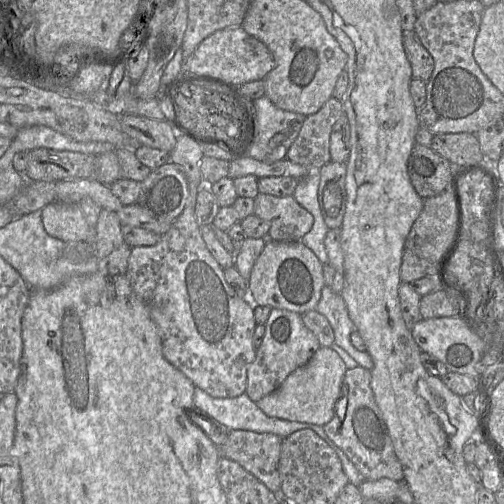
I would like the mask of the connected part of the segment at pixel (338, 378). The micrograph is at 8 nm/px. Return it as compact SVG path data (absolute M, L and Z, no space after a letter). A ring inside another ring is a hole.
M316 310L307 311L301 317L305 326L317 337L320 348L308 363L288 375L279 388L255 404L269 417L324 426L334 416L334 405L340 396L347 368L340 356L330 348L334 343L334 332L326 317Z

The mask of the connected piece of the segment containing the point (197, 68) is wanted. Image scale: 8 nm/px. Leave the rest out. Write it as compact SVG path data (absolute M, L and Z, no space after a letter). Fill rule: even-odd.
M230 26L215 31L196 47L187 61L183 60L183 73L205 74L236 86L263 80L273 68L274 60L270 50L263 42L249 35L242 26Z

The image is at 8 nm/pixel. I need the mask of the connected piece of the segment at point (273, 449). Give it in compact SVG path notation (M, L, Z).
M234 430L229 432L227 442L218 449L221 457L237 462L270 491L279 495L279 459L283 439L272 433Z

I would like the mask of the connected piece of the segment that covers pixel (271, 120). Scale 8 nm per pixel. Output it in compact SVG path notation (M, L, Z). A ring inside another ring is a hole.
M263 95L248 106L252 133L248 144L240 157L249 157L265 163L275 163L287 159L287 152L302 127L306 116L282 110ZM277 133L286 135L286 139L277 147L270 148L269 140Z

